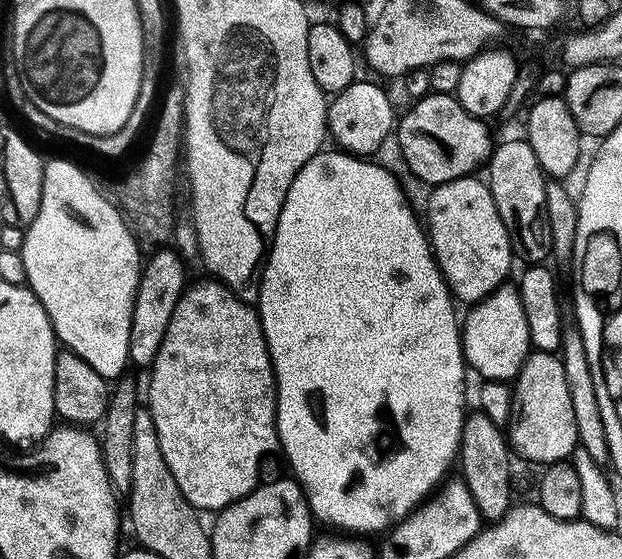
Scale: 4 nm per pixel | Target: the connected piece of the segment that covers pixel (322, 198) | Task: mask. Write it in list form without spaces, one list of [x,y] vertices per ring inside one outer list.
[[[340,154],[336,155],[331,160],[330,164],[320,163],[321,162],[313,162],[309,164],[305,171],[300,172],[298,176],[294,178],[294,182],[292,186],[290,186],[289,193],[280,212],[280,221],[277,224],[276,236],[270,244],[270,251],[267,253],[266,263],[263,265],[260,276],[260,280],[262,278],[262,284],[260,286],[260,304],[258,303],[258,311],[261,326],[264,327],[264,332],[266,334],[268,349],[272,355],[272,365],[274,366],[276,374],[276,423],[279,426],[280,446],[283,455],[285,457],[288,455],[290,466],[294,472],[292,474],[308,496],[308,504],[312,507],[313,517],[315,517],[319,523],[321,520],[322,523],[329,524],[329,526],[332,527],[329,529],[339,530],[344,534],[368,534],[364,532],[381,532],[381,534],[384,534],[408,519],[421,504],[425,503],[425,501],[427,501],[429,497],[431,497],[433,493],[449,479],[448,471],[451,470],[452,463],[457,463],[460,455],[460,444],[463,442],[463,428],[466,417],[466,409],[464,410],[464,370],[466,372],[466,363],[461,335],[462,328],[460,325],[460,318],[458,320],[456,316],[454,298],[448,289],[448,285],[444,281],[440,268],[436,264],[427,233],[425,232],[421,221],[419,224],[411,208],[408,206],[408,200],[404,197],[404,192],[400,189],[399,182],[396,181],[386,169],[379,168],[376,164],[367,164],[364,160],[356,160]]]

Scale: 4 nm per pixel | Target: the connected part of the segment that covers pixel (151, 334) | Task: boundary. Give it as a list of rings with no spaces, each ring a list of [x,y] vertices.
[[[153,251],[140,274],[134,318],[130,326],[130,361],[144,370],[151,369],[152,363],[158,358],[162,342],[166,342],[166,330],[170,330],[170,318],[174,318],[174,310],[178,310],[178,302],[190,284],[183,258],[176,252],[168,251]]]

